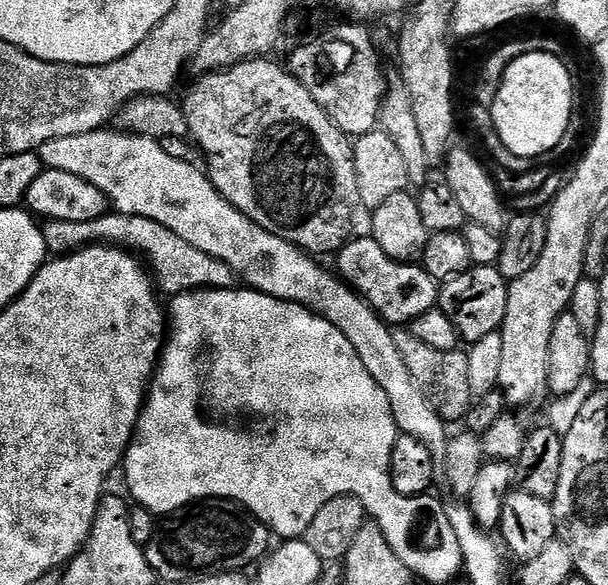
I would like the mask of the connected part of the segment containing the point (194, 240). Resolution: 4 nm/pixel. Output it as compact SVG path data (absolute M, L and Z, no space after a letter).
M100 129L81 133L77 137L57 137L53 141L45 141L45 145L39 147L37 154L46 170L73 173L73 177L81 177L89 181L89 185L95 185L97 189L101 189L101 193L105 193L108 204L114 210L116 207L119 215L149 217L149 221L157 221L157 225L165 225L165 229L173 229L177 237L189 241L189 245L201 249L201 253L209 253L209 257L217 257L217 261L225 261L225 265L229 265L229 269L233 269L242 282L243 279L247 282L244 284L250 290L259 291L269 297L284 299L290 303L300 303L313 314L329 321L333 329L342 333L349 340L349 345L357 349L357 357L361 357L361 365L365 365L369 377L373 377L373 381L381 385L385 397L389 397L389 409L393 409L393 421L400 435L417 437L433 453L436 461L443 460L449 438L448 424L437 413L437 409L433 409L429 397L421 393L421 385L413 381L413 373L409 373L409 368L405 366L405 360L401 358L397 344L393 342L392 328L384 323L377 312L353 288L348 287L338 274L331 272L330 275L319 264L322 262L316 261L308 252L295 247L289 241L269 233L269 229L261 229L261 225L245 217L245 213L241 213L230 201L221 197L221 193L211 184L210 178L200 168L199 172L195 163L177 161L169 157L169 153L165 153L162 142L146 139L144 136L124 134L118 129Z

